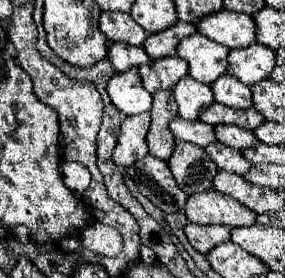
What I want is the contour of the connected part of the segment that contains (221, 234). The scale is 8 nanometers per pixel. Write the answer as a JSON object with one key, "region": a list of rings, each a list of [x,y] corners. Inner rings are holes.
{"region":[[[193,222],[185,224],[185,236],[189,244],[203,254],[207,254],[217,244],[229,240],[229,232],[231,232],[229,226],[199,226]]]}

